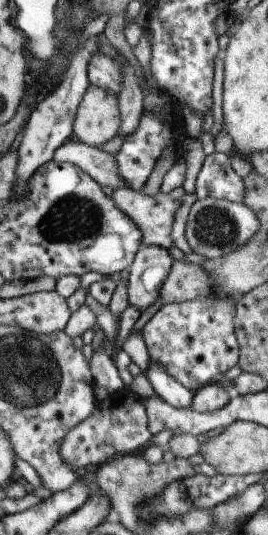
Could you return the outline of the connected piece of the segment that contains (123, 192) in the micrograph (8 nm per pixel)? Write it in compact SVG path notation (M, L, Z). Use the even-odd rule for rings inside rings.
M123 186L115 188L110 198L115 207L139 228L142 233L140 247L153 244L167 250L174 245L169 232L174 221L173 212L179 205L178 199L159 192L149 196Z

